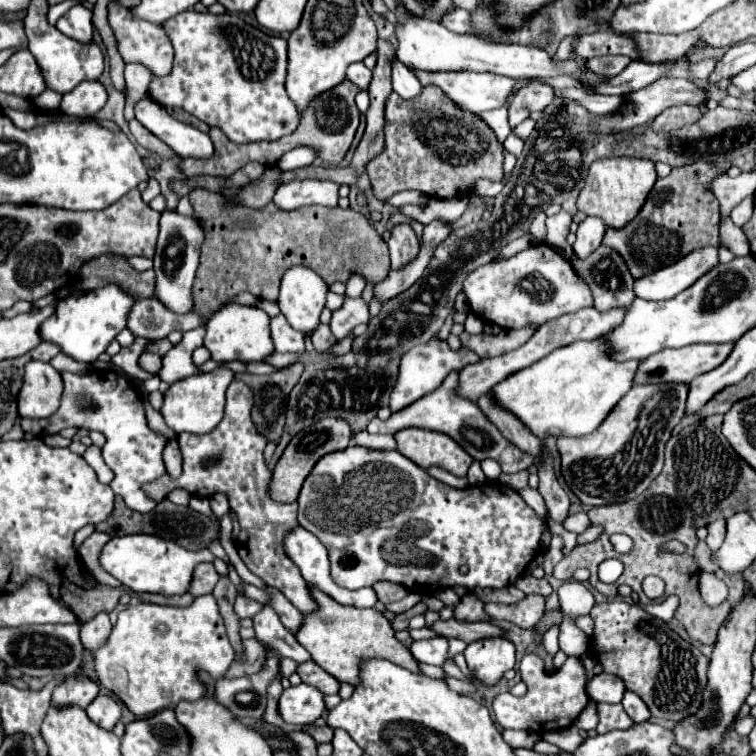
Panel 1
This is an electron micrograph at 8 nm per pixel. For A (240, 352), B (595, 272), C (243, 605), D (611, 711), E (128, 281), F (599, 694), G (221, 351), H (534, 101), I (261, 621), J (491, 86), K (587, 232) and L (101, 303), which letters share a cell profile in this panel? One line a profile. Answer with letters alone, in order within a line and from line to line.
A G
B
C
D
E
F
H
I
J
K
L

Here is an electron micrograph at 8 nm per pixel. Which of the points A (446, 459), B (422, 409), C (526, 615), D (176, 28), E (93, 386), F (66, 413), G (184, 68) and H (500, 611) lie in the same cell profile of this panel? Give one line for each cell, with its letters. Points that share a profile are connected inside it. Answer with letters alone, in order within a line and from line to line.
A
B
C H
D G
E F

